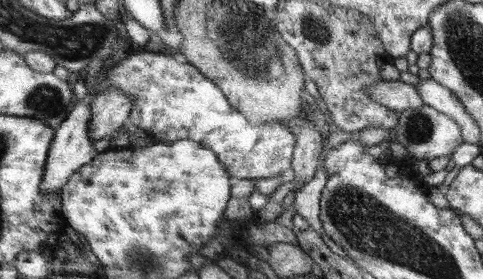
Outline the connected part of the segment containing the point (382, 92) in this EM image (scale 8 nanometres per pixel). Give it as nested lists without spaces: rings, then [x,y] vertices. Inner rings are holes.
[[[382,80],[369,89],[369,95],[374,101],[395,111],[403,111],[408,108],[416,110],[425,105],[417,86],[406,84],[406,82]]]

